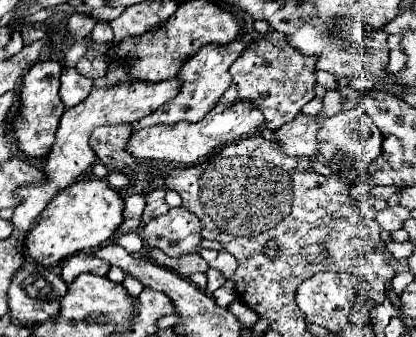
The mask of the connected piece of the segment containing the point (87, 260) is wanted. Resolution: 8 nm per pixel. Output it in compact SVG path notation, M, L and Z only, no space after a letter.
M77 253L77 255L71 255L65 265L63 265L63 281L65 283L71 283L77 275L81 273L93 273L93 275L107 275L107 271L111 269L109 263L101 261L99 257L95 257L93 253Z

